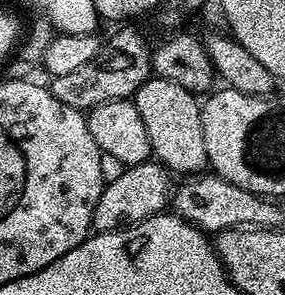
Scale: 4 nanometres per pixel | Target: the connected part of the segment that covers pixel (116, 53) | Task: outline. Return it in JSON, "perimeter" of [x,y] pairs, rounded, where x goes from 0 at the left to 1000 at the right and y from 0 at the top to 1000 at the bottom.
{"perimeter":[[[425,105],[414,119],[396,119],[351,163],[340,186],[305,207],[298,220],[281,220],[277,234],[253,237],[249,247],[221,258],[182,261],[168,285],[168,302],[182,322],[207,329],[221,356],[249,356],[288,383],[309,380],[316,363],[344,363],[375,342],[418,342],[421,336],[463,336],[470,315],[488,302],[488,288],[505,281],[530,254],[530,146],[519,146],[481,105]]]}

